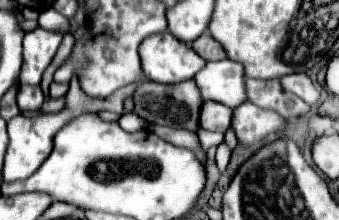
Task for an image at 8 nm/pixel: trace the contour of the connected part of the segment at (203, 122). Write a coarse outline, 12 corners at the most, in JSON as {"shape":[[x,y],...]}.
{"shape":[[203,102],[199,128],[223,132],[231,126],[229,108]]}

